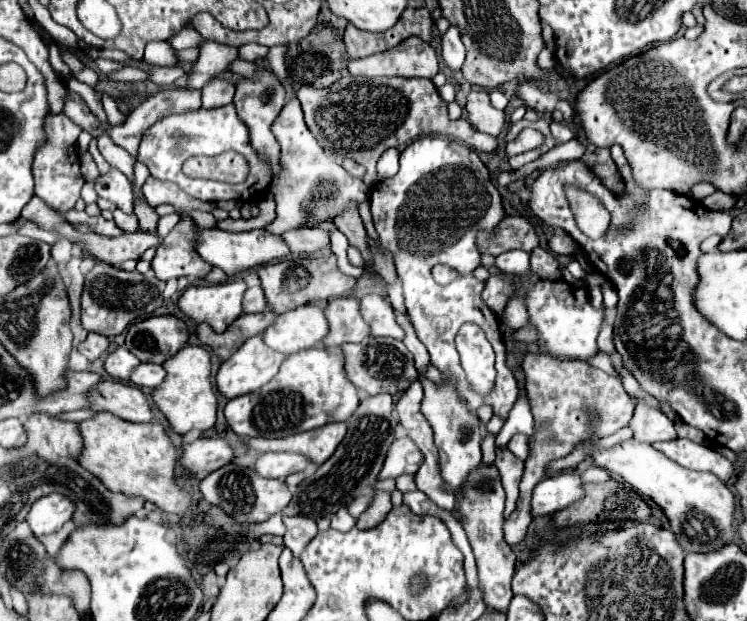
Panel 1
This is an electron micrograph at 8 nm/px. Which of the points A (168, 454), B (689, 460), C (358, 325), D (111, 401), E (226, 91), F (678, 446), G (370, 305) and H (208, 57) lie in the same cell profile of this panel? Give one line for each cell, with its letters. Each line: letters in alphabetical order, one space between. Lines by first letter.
A
B F
C
D
E
G
H

